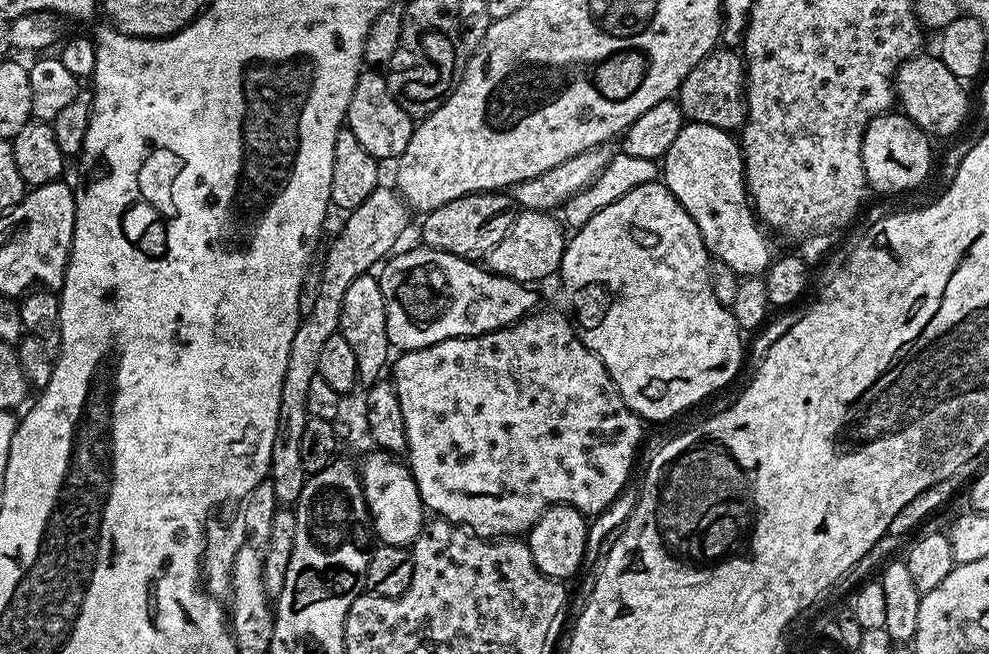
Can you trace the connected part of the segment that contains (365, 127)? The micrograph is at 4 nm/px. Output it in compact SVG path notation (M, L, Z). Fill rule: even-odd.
M376 70L361 71L356 80L354 90L350 94L350 106L346 117L346 127L362 142L362 147L370 150L374 159L381 162L387 160L395 161L410 146L412 129L414 127L413 117L398 106L398 102L390 94L387 79Z

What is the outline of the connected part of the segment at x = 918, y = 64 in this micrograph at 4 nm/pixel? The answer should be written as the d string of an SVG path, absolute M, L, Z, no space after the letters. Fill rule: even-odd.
M935 55L911 56L899 70L896 71L896 100L901 104L903 115L915 122L925 132L936 136L952 136L964 124L968 116L968 96L964 93L965 85L950 70L946 70L944 63Z

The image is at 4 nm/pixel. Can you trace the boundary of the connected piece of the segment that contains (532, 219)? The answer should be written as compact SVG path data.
M517 211L510 230L506 230L506 238L502 238L502 242L498 242L498 246L494 246L494 250L487 254L488 271L493 272L495 276L505 276L529 286L539 285L539 280L544 280L547 276L555 277L560 271L566 228L554 217L552 212Z

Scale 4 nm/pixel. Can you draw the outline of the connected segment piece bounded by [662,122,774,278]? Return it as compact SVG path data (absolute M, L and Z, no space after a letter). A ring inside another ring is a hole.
M685 123L662 158L662 183L674 198L678 198L682 210L694 218L694 226L698 226L709 253L726 262L737 276L755 276L772 263L774 251L768 241L769 233L752 211L752 201L744 185L744 154L731 131L718 126Z

